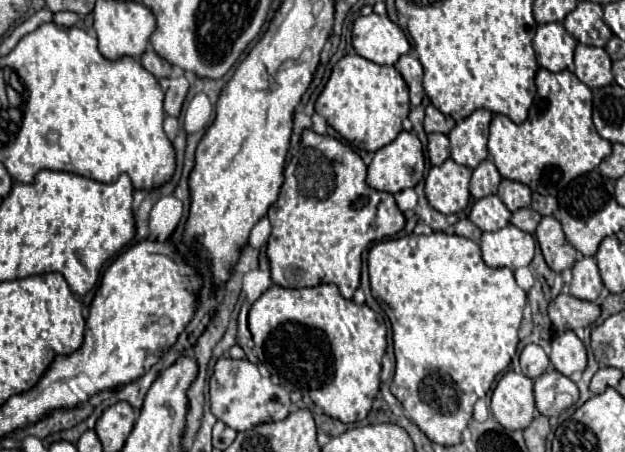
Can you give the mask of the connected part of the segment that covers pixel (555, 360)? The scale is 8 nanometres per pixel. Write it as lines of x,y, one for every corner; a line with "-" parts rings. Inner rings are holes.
569,330
561,336
557,336
551,342
551,354
549,354
551,364
555,366
557,372
571,376
573,372
583,372
587,366
587,350
583,342

